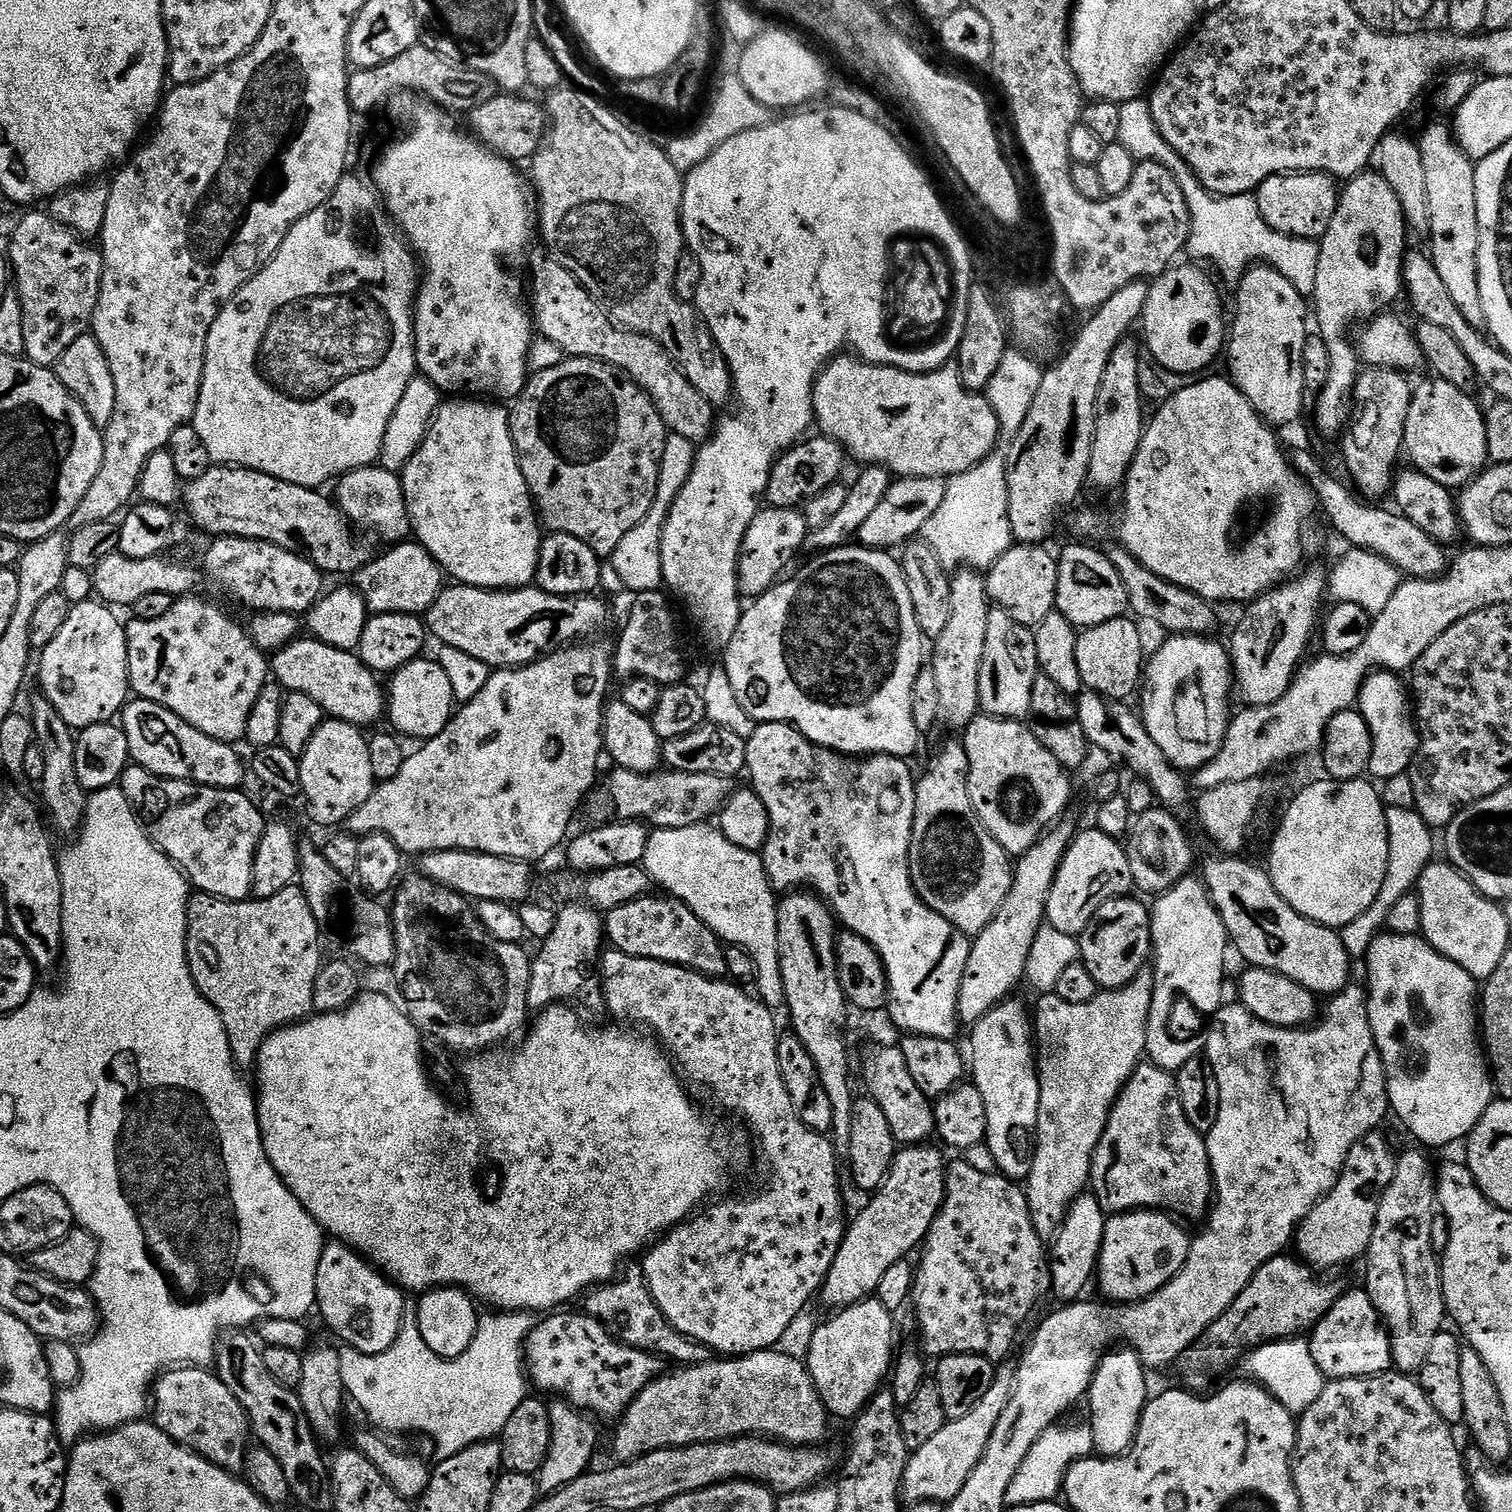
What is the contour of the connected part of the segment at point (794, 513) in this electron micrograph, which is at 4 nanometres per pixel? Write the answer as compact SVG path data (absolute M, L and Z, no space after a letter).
M761 507L742 538L740 557L736 563L736 583L740 586L741 597L755 598L769 592L772 585L785 575L784 567L796 555L801 555L809 531L800 508Z

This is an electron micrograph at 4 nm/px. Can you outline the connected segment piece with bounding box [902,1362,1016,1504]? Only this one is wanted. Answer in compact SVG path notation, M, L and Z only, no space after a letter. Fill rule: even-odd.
M1004 1362L996 1369L996 1377L986 1390L986 1394L963 1418L949 1420L926 1442L926 1446L915 1449L909 1455L902 1496L905 1501L917 1504L927 1500L947 1502L956 1497L958 1490L966 1486L966 1478L978 1466L982 1454L986 1454L986 1446L990 1442L990 1434L994 1434L994 1426L998 1426L998 1418L1002 1410L1006 1410L1006 1402L1010 1402L1010 1394L1016 1381L1016 1364Z

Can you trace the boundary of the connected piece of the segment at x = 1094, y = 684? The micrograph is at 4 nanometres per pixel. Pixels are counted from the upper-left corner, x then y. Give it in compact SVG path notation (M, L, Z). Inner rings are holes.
M1127 615L1114 618L1110 622L1102 622L1102 626L1085 628L1078 635L1078 671L1082 674L1082 682L1089 692L1096 692L1107 700L1127 701L1127 696L1137 695L1142 684L1146 667L1146 652L1144 656L1144 636L1140 633L1141 625Z

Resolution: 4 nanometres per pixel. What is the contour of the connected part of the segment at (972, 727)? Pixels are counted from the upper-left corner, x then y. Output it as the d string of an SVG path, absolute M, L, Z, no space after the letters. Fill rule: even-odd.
M975 716L962 732L962 743L968 759L968 789L974 810L986 830L1006 850L1009 857L1019 858L1029 852L1044 833L1061 819L1072 800L1069 773L1056 758L1034 738L1027 723L1018 720L999 720L996 716Z

